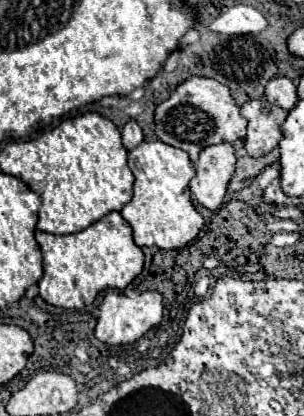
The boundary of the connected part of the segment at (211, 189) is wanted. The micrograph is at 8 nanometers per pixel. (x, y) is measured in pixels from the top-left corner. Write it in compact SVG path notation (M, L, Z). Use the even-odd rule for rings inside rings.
M228 142L206 146L200 152L198 164L194 164L196 176L190 180L190 192L192 196L208 210L218 210L226 186L234 174L236 168L236 156L234 146Z

